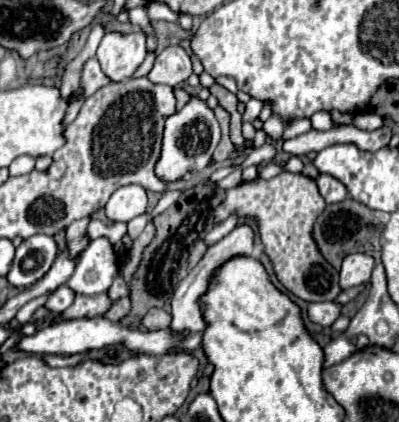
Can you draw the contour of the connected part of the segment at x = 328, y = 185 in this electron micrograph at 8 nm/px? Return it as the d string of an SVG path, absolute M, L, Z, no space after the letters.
M318 174L316 186L318 186L322 198L324 198L328 204L336 204L336 202L340 202L340 200L346 198L344 184L342 184L342 182L336 182L336 178L332 178L330 174Z

